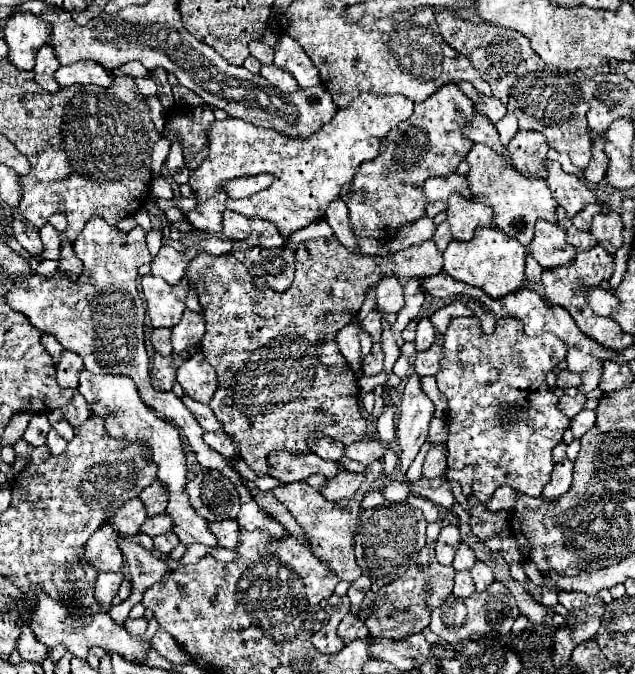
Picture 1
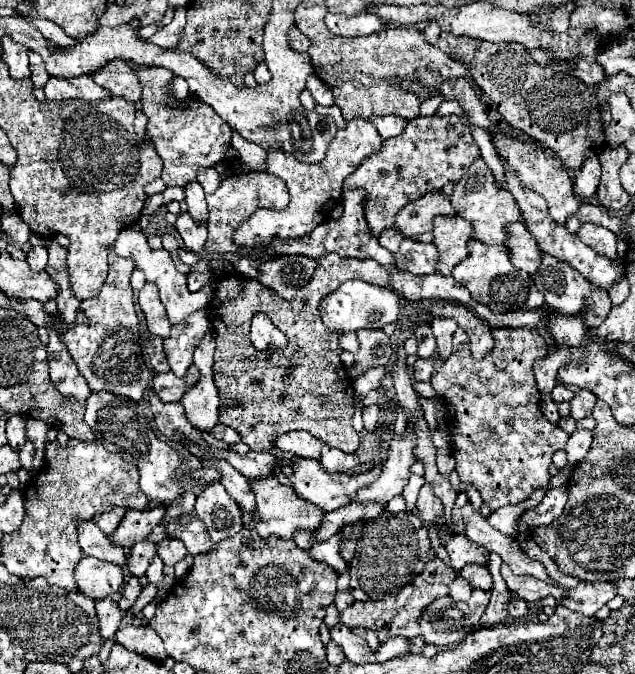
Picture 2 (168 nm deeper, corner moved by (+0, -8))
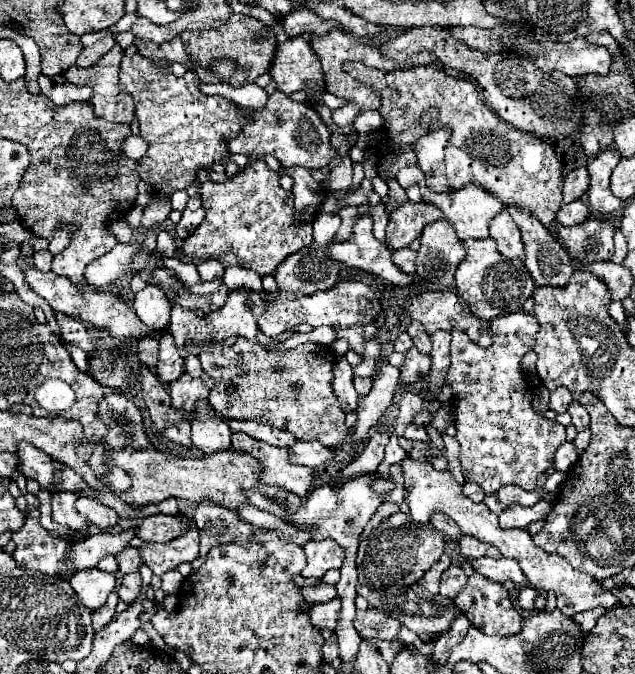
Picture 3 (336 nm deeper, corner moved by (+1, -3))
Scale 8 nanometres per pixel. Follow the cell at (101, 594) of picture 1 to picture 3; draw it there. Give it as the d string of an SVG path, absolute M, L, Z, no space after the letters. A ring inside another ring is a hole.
M113 591L113 593L107 597L105 605L93 611L93 629L95 629L95 631L99 631L101 627L105 627L105 625L111 621L111 617L115 615L117 601L119 601L119 595Z

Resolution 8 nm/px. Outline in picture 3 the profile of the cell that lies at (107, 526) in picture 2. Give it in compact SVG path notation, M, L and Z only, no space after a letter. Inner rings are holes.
M79 497L79 503L75 503L77 511L81 515L85 515L93 525L97 527L115 527L119 523L119 515L115 513L115 509L99 503L99 501L93 501L89 497Z

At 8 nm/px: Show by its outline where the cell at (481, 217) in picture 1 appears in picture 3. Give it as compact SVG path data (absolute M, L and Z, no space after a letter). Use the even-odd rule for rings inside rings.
M433 221L421 233L417 277L437 285L451 285L457 265L465 259L465 247L449 221Z

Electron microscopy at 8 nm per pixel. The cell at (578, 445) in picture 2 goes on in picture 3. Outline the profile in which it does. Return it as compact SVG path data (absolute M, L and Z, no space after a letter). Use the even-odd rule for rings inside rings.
M565 441L565 443L557 449L557 453L555 453L555 469L559 469L559 471L569 471L569 469L575 465L577 457L579 457L579 453L577 453L575 443Z

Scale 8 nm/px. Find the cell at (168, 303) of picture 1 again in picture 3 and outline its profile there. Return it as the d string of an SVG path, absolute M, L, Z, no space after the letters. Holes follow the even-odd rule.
M147 285L143 291L139 291L135 295L133 307L135 307L137 317L153 331L163 331L167 327L167 323L169 323L169 299L165 297L165 293L159 287Z

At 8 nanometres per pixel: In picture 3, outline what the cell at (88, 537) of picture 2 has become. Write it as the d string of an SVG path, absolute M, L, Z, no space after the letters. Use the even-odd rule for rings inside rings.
M67 491L53 493L53 519L59 525L85 533L91 523L87 519L83 519L83 515L75 509L75 501L77 501L75 493L67 493Z

